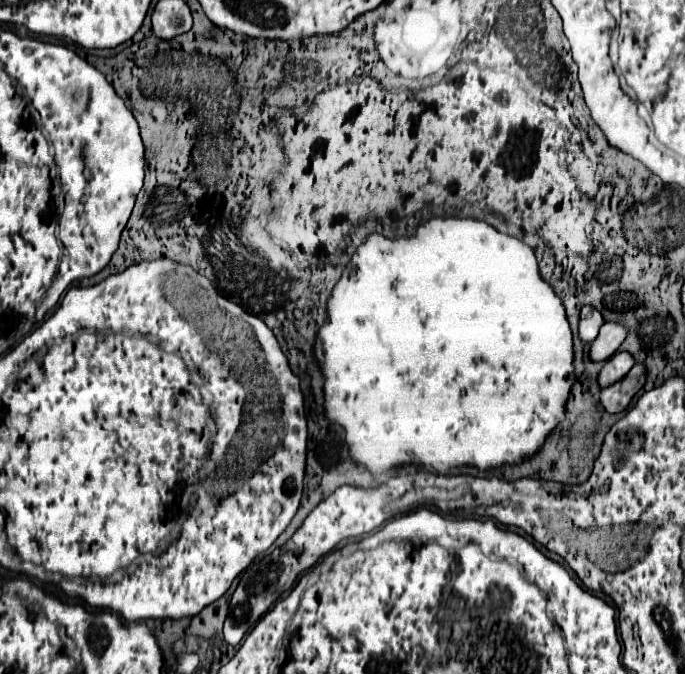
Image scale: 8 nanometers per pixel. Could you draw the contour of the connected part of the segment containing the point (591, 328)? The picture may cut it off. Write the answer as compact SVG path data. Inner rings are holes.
M582 307L580 313L580 327L578 327L578 335L584 343L592 343L600 331L600 327L604 325L604 317L596 307Z

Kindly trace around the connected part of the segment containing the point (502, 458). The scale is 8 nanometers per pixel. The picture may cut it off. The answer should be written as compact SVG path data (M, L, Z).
M432 217L432 219L426 219L422 221L418 227L416 227L416 233L410 235L410 237L398 237L398 239L388 239L384 235L378 235L378 233L372 233L364 239L364 243L354 251L350 263L346 265L340 281L334 285L332 289L332 295L326 303L326 323L320 327L320 335L316 337L316 345L314 345L314 357L318 361L318 367L324 375L324 415L330 423L338 423L340 427L344 427L346 431L346 445L348 445L348 457L354 465L370 471L374 477L384 477L390 469L394 467L408 467L408 465L422 465L430 471L448 471L452 467L462 467L462 465L468 465L468 467L476 467L478 471L488 471L488 469L496 469L496 467L504 467L504 465L518 465L518 463L524 463L526 459L530 459L534 453L540 451L540 447L544 445L546 438L554 427L558 427L558 423L564 419L566 415L566 401L570 397L570 391L572 391L572 385L576 381L576 369L574 369L574 341L572 341L572 329L570 329L570 323L568 323L568 317L566 317L566 309L564 309L564 303L562 299L556 295L554 287L548 285L542 277L540 277L540 269L538 269L538 261L536 261L536 255L532 251L532 247L528 247L526 243L522 243L520 239L516 237L510 237L506 233L500 233L496 231L492 225L488 225L486 221L480 221L480 219L472 219L472 217Z

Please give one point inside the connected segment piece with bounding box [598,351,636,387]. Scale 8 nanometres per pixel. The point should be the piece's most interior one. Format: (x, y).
(620, 363)

